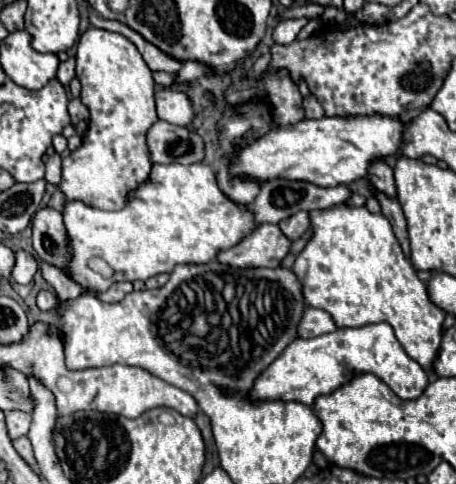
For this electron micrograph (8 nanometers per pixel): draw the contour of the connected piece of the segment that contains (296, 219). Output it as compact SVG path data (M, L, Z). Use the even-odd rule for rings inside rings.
M297 212L285 220L279 222L281 232L289 238L289 240L299 240L307 230L309 230L309 214L307 212Z

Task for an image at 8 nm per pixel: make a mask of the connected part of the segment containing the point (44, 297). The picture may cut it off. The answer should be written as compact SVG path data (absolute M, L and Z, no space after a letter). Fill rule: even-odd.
M43 290L43 292L37 294L37 306L39 306L41 310L55 310L57 304L59 304L59 300L57 300L55 294L51 294L51 292L47 292L47 290Z

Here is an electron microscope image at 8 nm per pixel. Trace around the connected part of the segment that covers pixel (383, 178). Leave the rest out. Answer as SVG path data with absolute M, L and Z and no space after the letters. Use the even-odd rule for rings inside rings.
M383 158L371 162L371 166L367 170L367 178L377 190L381 190L381 192L385 192L385 194L389 194L393 198L397 196L395 194L397 192L395 182L393 182L393 170L391 170L391 166L387 166L387 162Z

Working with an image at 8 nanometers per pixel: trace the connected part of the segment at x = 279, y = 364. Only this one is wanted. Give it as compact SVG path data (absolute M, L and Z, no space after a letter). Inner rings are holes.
M377 322L359 328L337 328L335 332L321 334L317 338L295 338L277 358L271 362L253 382L247 398L251 402L283 400L301 402L311 406L317 396L331 394L355 374L369 372L381 378L399 398L415 400L429 384L429 374L405 354L403 346L395 338L391 324Z

